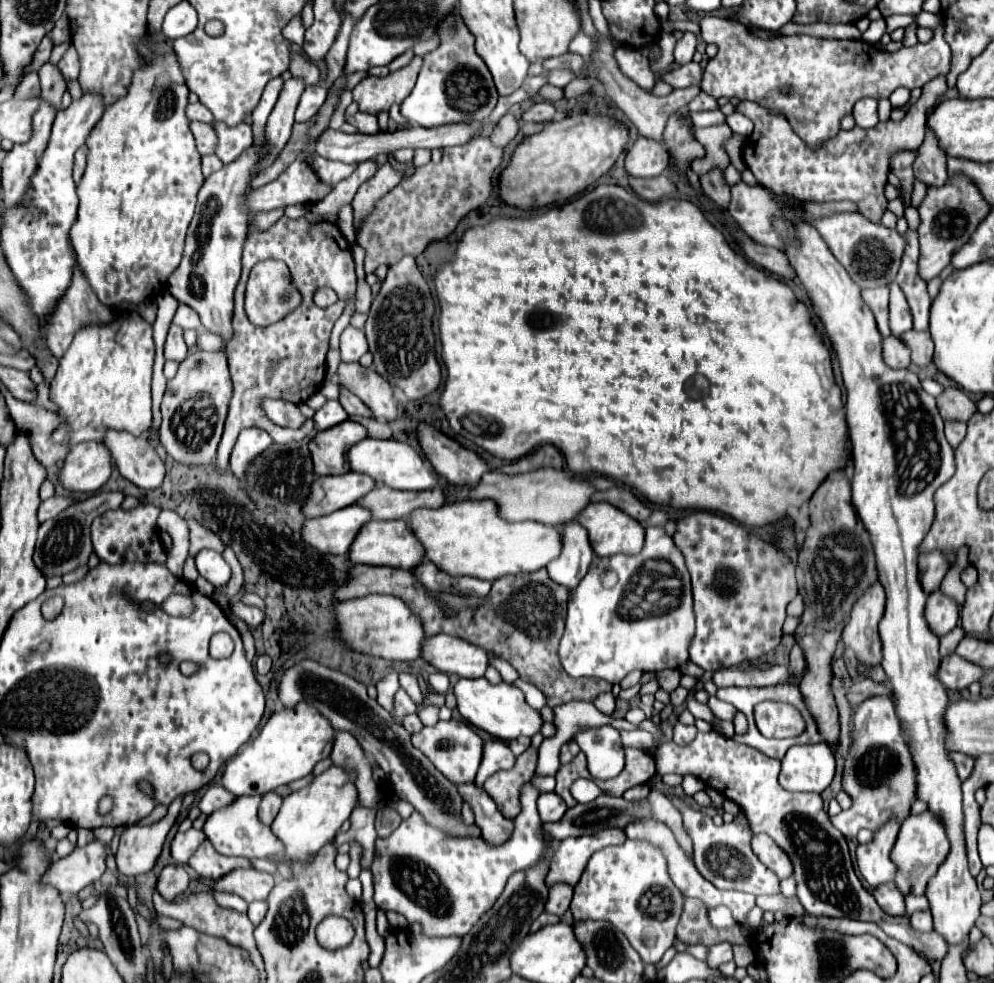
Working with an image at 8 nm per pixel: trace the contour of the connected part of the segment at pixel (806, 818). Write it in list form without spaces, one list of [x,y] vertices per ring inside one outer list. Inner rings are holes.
[[[714,730],[698,732],[696,740],[688,746],[676,746],[674,742],[664,742],[656,748],[658,774],[692,774],[700,778],[714,790],[720,790],[728,800],[736,802],[750,820],[754,834],[768,834],[782,850],[790,856],[794,866],[794,876],[798,884],[798,900],[804,910],[812,916],[848,916],[864,922],[878,924],[890,938],[900,940],[924,958],[942,960],[948,954],[948,942],[936,932],[918,932],[910,926],[908,916],[890,916],[876,904],[874,896],[862,886],[854,874],[846,838],[832,826],[828,814],[822,808],[820,794],[800,794],[788,792],[778,784],[780,760],[768,758],[756,748],[744,746],[726,738]]]

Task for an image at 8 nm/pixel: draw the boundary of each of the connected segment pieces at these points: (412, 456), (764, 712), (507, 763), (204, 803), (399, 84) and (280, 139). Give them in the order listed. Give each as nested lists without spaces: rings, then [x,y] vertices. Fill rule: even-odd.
[[[376,438],[360,440],[348,450],[348,462],[352,472],[368,474],[378,484],[386,484],[394,490],[428,490],[432,486],[438,486],[436,474],[424,462],[424,458],[406,442],[398,442],[392,438],[390,440],[376,440]]]
[[[764,701],[754,709],[757,728],[766,737],[788,738],[798,736],[804,730],[800,712],[780,702]]]
[[[488,740],[484,744],[484,756],[482,756],[482,764],[480,764],[480,770],[478,770],[476,784],[482,788],[488,776],[492,776],[498,770],[512,768],[514,762],[516,762],[516,756],[512,754],[512,750],[508,748],[506,742],[502,742],[502,740]]]
[[[210,786],[210,788],[202,794],[202,798],[200,798],[200,802],[198,802],[198,808],[200,808],[204,814],[212,814],[214,810],[220,810],[220,808],[228,806],[228,804],[232,804],[234,800],[236,800],[236,796],[230,794],[226,788],[222,788],[222,786]]]
[[[416,56],[408,66],[390,72],[384,78],[366,76],[354,90],[354,102],[366,114],[376,114],[382,110],[390,110],[392,104],[402,104],[404,98],[412,92],[418,72],[422,68],[422,58]]]
[[[292,78],[284,84],[282,88],[282,94],[268,118],[268,124],[266,124],[266,140],[270,140],[270,160],[266,162],[264,168],[268,168],[274,160],[276,160],[276,154],[286,146],[286,142],[290,140],[290,134],[292,134],[292,124],[294,124],[294,110],[298,106],[298,100],[300,100],[300,94],[304,92],[304,82]]]

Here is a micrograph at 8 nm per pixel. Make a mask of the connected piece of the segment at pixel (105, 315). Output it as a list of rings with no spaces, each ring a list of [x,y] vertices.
[[[72,250],[72,258],[74,258],[72,282],[70,282],[70,286],[66,288],[64,296],[60,298],[56,310],[54,310],[54,312],[48,316],[48,320],[44,322],[46,338],[48,338],[46,342],[48,342],[48,348],[52,350],[52,354],[54,354],[56,358],[60,358],[60,356],[64,354],[64,350],[70,346],[70,342],[72,342],[72,338],[74,338],[74,334],[76,334],[78,328],[86,326],[88,322],[110,322],[110,320],[114,318],[114,310],[112,310],[110,306],[102,304],[102,302],[96,298],[96,294],[92,292],[92,288],[90,288],[86,276],[82,274],[80,266],[76,264],[76,254],[74,254],[74,250]]]

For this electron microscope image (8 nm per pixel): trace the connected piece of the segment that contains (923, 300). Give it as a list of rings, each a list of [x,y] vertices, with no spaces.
[[[912,234],[908,238],[908,246],[902,258],[902,266],[898,270],[896,282],[900,284],[906,300],[910,304],[914,316],[914,330],[928,330],[928,314],[930,314],[930,296],[926,292],[926,282],[918,274],[918,238]]]

